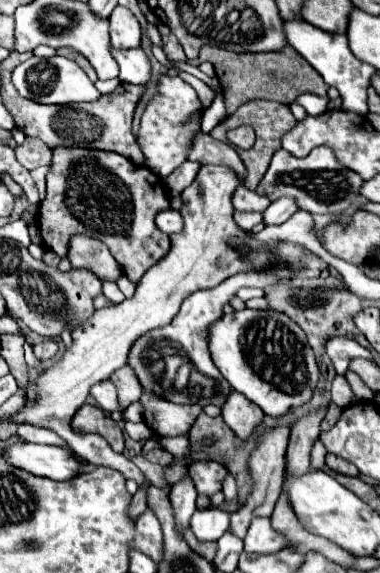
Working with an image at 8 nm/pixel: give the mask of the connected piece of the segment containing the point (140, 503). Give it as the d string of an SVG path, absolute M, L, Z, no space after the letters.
M139 488L137 494L133 496L131 506L129 506L129 510L127 510L127 516L129 516L131 520L137 520L137 518L147 510L147 500L145 500L145 496L147 496L145 488Z

